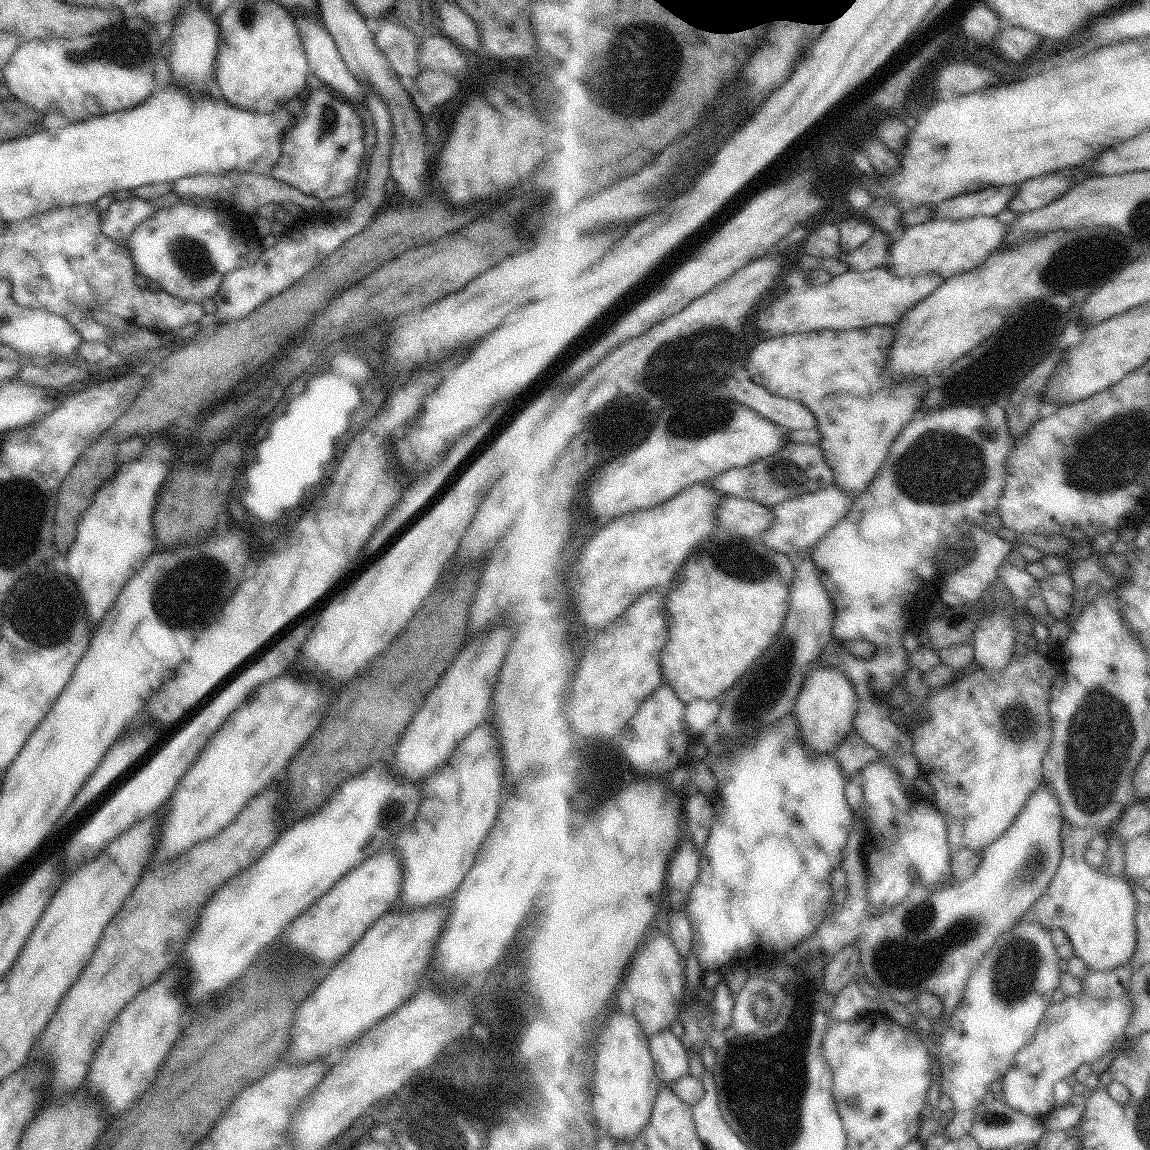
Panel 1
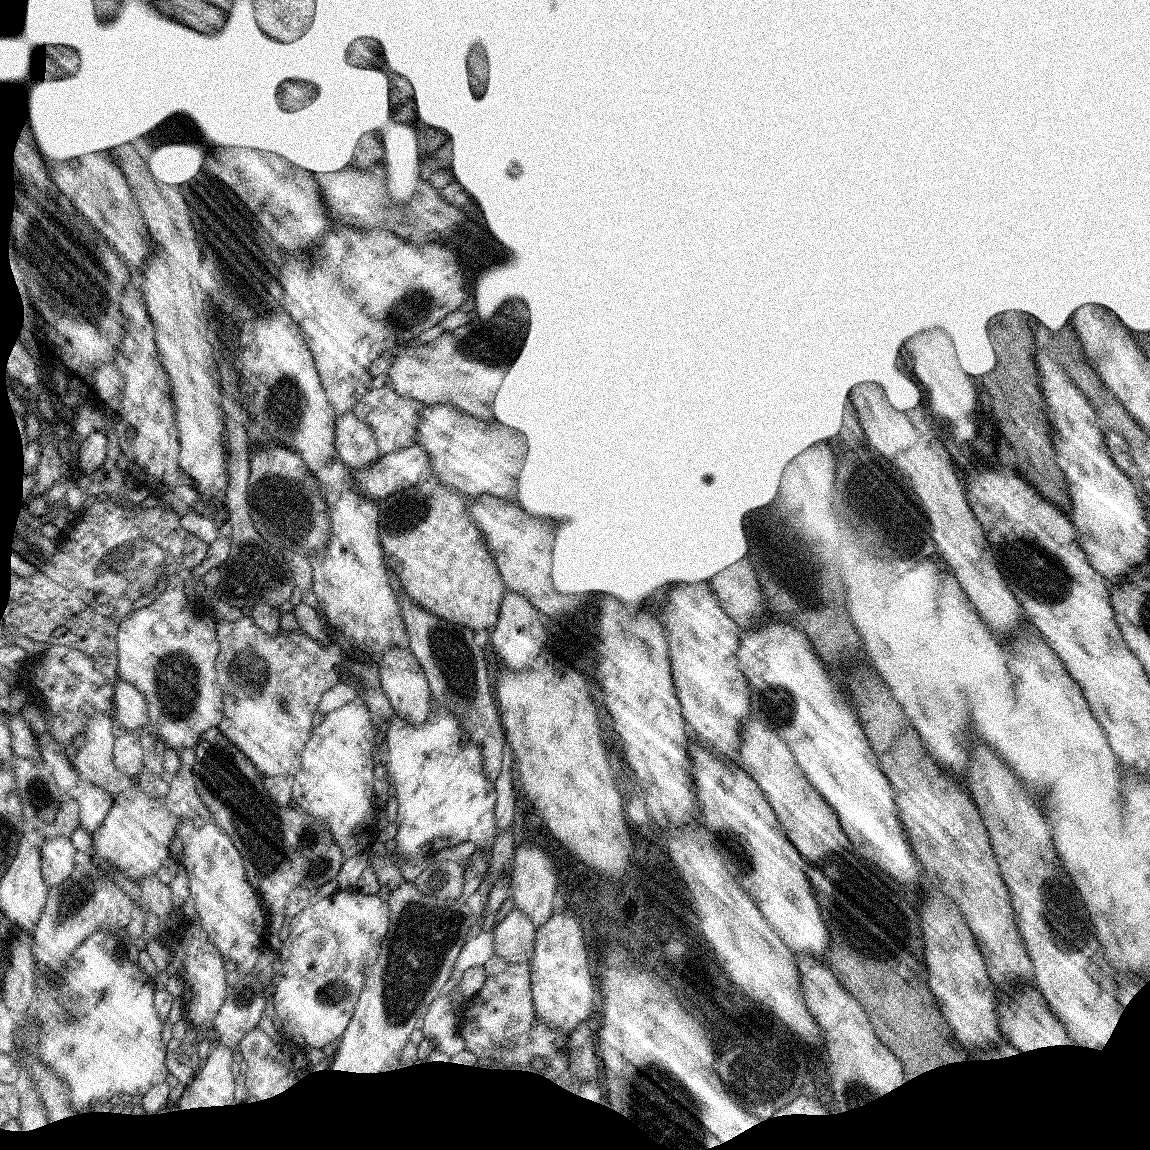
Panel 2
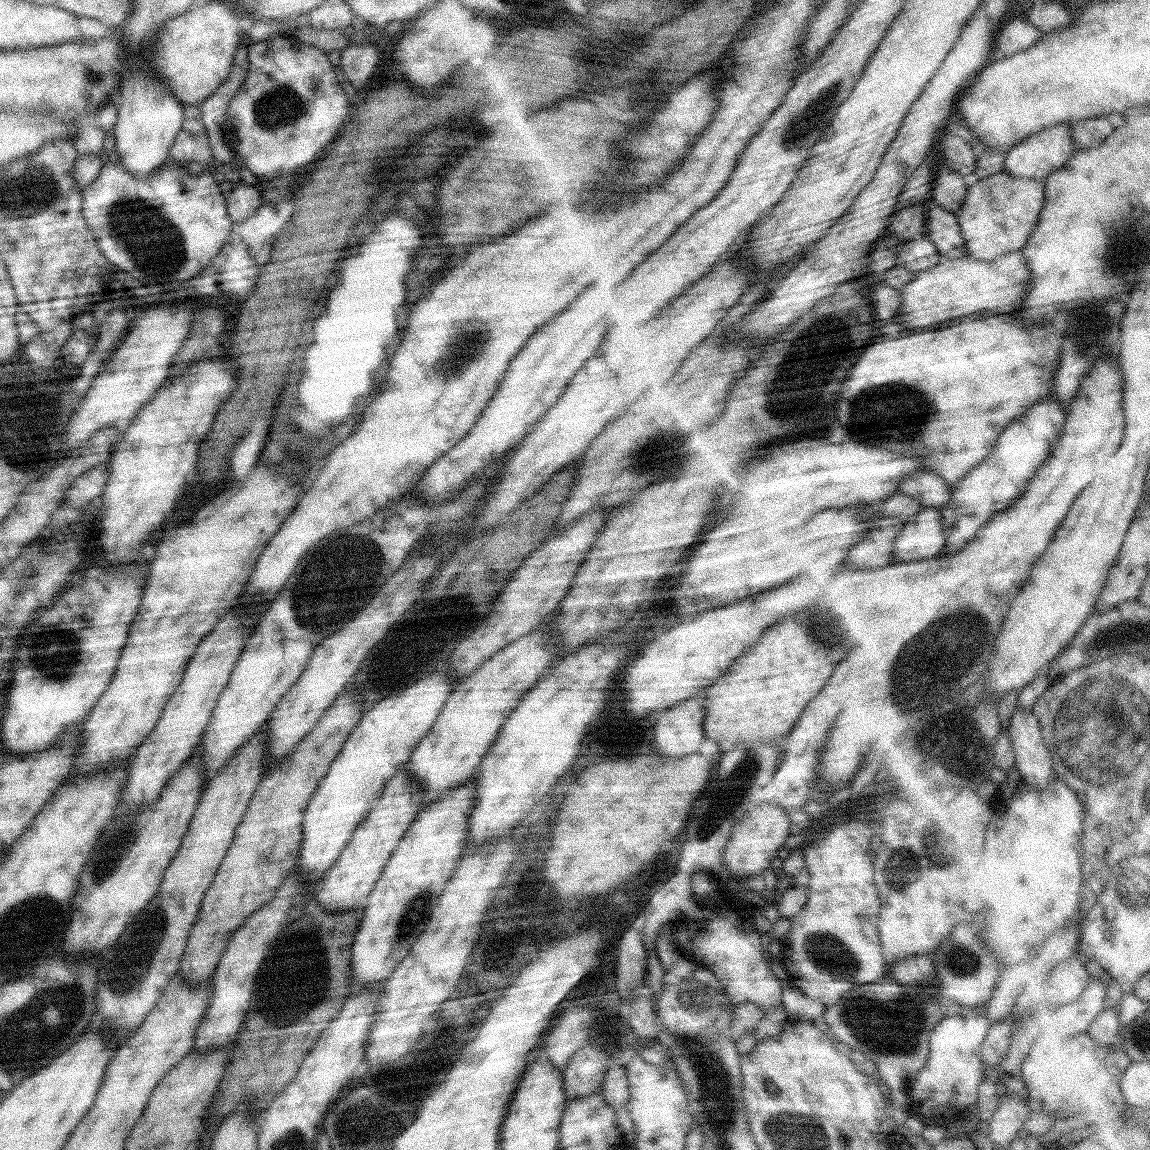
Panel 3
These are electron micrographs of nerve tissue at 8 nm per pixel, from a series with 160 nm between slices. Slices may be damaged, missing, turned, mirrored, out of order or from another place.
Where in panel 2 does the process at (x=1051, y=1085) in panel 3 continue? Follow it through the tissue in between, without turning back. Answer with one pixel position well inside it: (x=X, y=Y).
(x=140, y=832)

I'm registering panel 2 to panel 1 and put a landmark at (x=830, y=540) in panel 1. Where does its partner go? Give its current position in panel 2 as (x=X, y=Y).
(x=360, y=490)

